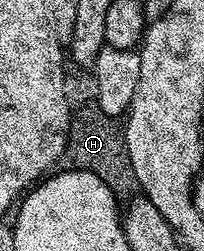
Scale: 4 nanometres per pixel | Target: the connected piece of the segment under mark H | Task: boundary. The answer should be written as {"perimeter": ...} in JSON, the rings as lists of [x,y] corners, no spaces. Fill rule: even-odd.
{"perimeter":[[[96,109],[82,119],[74,118],[69,125],[69,140],[57,162],[57,171],[86,171],[95,173],[113,194],[118,197],[132,196],[135,191],[135,180],[131,169],[131,157],[127,153],[125,133],[122,124],[112,115],[105,115]]]}

